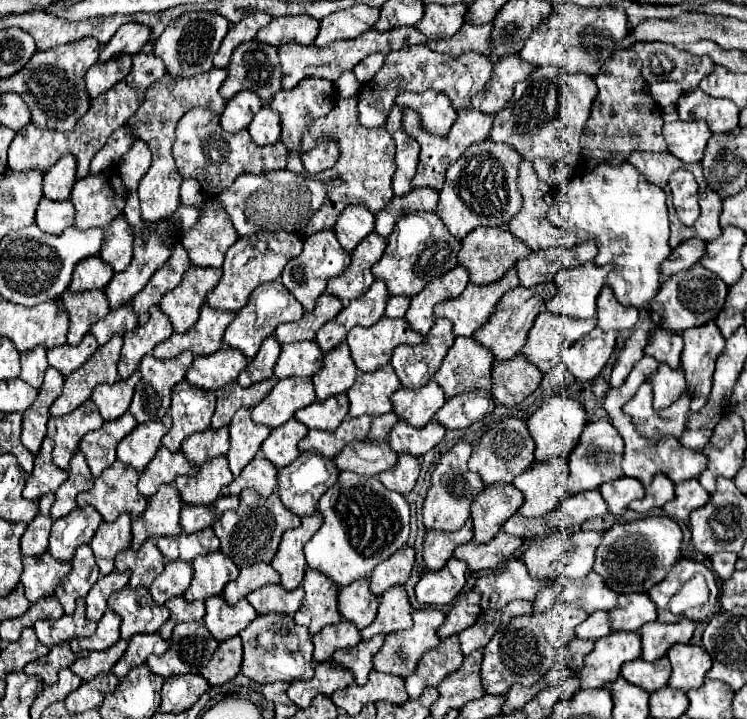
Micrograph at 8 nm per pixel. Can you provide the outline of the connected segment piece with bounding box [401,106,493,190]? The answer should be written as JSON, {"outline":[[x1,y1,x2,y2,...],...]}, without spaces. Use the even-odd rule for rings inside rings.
{"outline":[[403,108,403,132,407,136,411,136,413,140,419,140,419,146,421,146,421,154,419,154,419,166,417,166,417,174,415,178,411,180,411,186,413,188,423,188,423,186,429,186,433,190,441,190,443,188,443,180,445,180,445,172,447,168,459,160,459,156,475,142,481,142,485,138,489,138,489,130,491,130,491,124,493,124,493,116,489,114,481,114,481,112,475,112,473,108,465,108,457,114,457,120,451,128,451,132,447,136,435,136,431,132,427,132,423,126,421,126,421,116,413,110,413,108]]}

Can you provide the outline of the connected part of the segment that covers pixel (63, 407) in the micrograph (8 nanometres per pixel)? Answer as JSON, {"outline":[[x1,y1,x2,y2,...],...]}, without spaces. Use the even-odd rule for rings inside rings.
{"outline":[[113,336,105,346,99,346,97,352,75,372,65,376,65,386,61,396,51,406,51,416,65,416,87,402,99,384,115,384,117,362,121,356,123,338]]}

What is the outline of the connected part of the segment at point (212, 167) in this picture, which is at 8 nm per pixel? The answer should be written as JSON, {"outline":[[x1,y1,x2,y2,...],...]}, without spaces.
{"outline":[[193,108,177,124,177,140,173,146,173,158,181,176,197,178,203,194,213,196,223,188,229,188,239,174,267,174,273,170,283,170,287,166,289,150,283,142,271,146,253,144,247,130,229,134,221,128,221,116,207,112,205,108]]}

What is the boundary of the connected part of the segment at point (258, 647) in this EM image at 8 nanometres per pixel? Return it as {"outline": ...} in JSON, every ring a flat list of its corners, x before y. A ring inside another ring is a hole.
{"outline":[[265,614,265,616,257,616,245,630,239,632,241,640,243,640,243,664,241,664,241,672,251,678,253,682,261,682,261,684,271,684,271,682,297,682,303,680,305,676,311,676,311,660,313,660,313,644,311,640,307,640,301,630,305,628,297,628,297,624,293,622,291,616,283,616,283,614]]}

